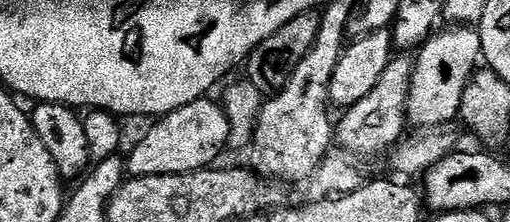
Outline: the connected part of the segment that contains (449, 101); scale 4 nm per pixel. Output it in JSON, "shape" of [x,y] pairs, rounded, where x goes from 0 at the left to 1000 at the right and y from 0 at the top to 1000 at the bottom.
{"shape":[[[890,117],[875,131],[882,135],[869,131],[853,149],[818,230],[796,473],[796,527],[806,572],[880,572],[882,545],[904,518],[910,396],[918,396],[918,360],[939,311],[945,261],[943,149],[929,117]]]}

